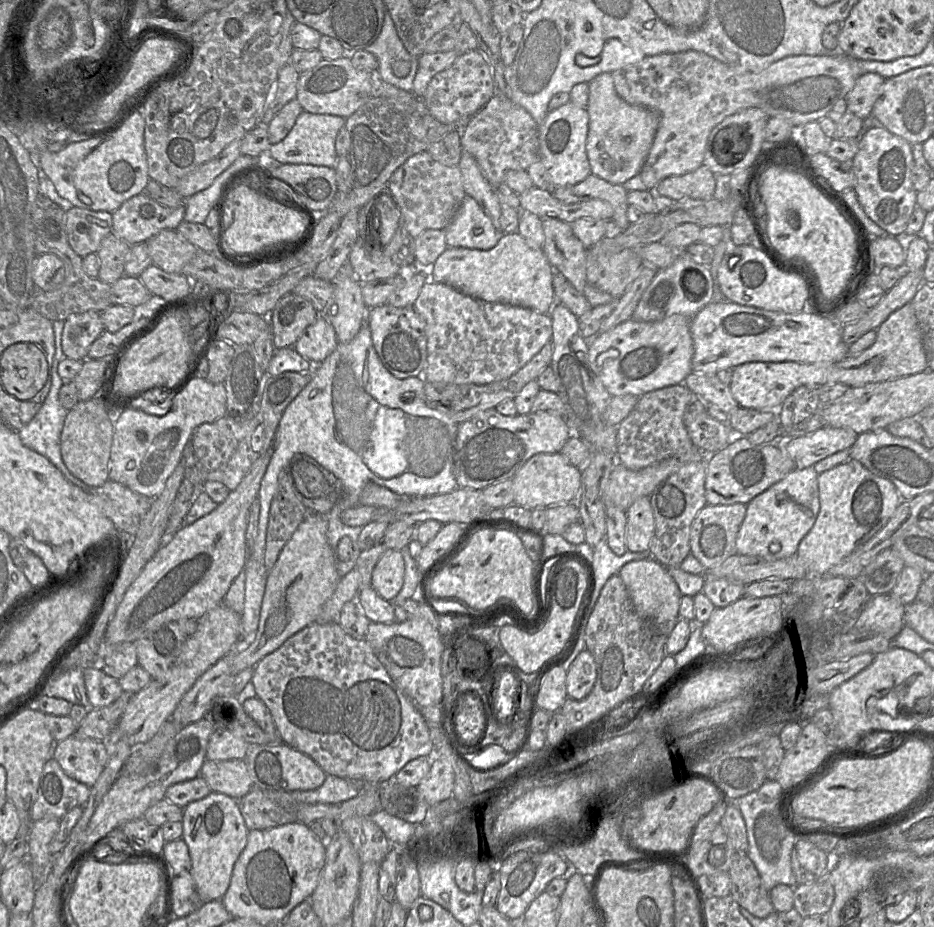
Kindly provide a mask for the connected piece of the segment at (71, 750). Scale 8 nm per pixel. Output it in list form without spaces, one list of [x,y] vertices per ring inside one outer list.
[[[73,734],[58,743],[54,758],[67,775],[92,787],[104,770],[108,754],[102,741]]]

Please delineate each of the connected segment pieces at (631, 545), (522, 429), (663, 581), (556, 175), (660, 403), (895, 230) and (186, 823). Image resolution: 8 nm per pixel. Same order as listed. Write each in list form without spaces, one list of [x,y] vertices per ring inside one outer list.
[[[649,496],[633,502],[626,510],[626,548],[630,552],[649,550],[654,535],[655,520]]]
[[[495,408],[478,412],[458,425],[453,455],[453,474],[458,488],[484,490],[512,479],[518,470],[537,453],[560,453],[572,434],[566,418],[548,411],[504,416]]]
[[[654,558],[635,560],[625,564],[618,575],[623,580],[636,613],[645,620],[651,620],[657,628],[669,636],[679,618],[682,594],[668,570]]]
[[[570,101],[549,111],[543,121],[539,123],[540,161],[547,169],[554,188],[573,186],[591,174],[586,152],[588,130],[587,108],[578,107]]]
[[[679,383],[640,396],[633,410],[618,426],[616,463],[631,470],[640,470],[689,451],[694,444],[684,423],[684,411],[691,392],[684,383]]]
[[[872,125],[858,138],[858,151],[852,164],[855,173],[854,191],[866,215],[888,235],[902,238],[917,206],[917,192],[911,181],[912,169],[916,164],[911,144],[881,125]]]
[[[211,791],[206,797],[190,802],[183,809],[182,824],[182,839],[189,849],[191,874],[202,903],[221,900],[230,885],[234,864],[247,844],[249,830],[238,801],[223,793]]]

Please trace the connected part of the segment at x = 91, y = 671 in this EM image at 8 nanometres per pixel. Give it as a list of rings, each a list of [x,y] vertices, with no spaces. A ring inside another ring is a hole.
[[[97,665],[83,669],[83,676],[87,697],[92,708],[107,706],[123,693],[119,679],[107,675]]]

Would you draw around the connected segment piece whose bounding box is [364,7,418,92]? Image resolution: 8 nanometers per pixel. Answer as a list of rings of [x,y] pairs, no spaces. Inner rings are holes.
[[[386,7],[382,28],[378,37],[364,50],[372,53],[377,58],[377,72],[380,80],[402,90],[413,91],[413,81],[418,70],[418,57],[411,55],[403,45]],[[399,61],[410,64],[410,71],[405,77],[397,77],[393,73],[393,64]]]

